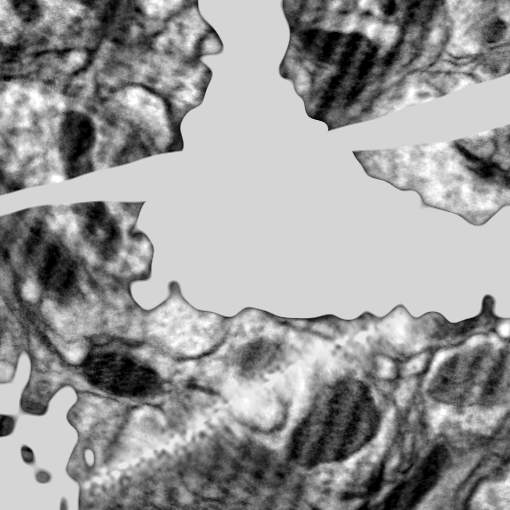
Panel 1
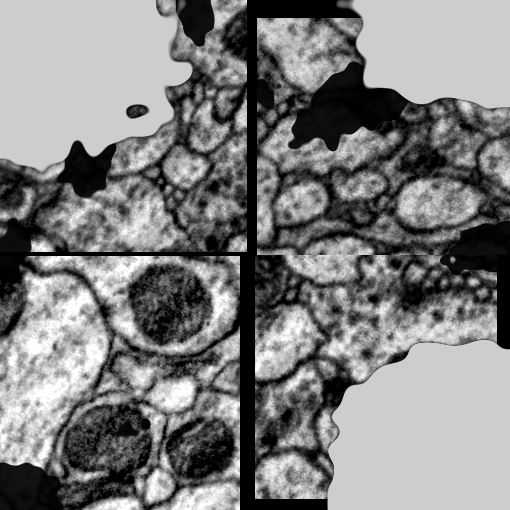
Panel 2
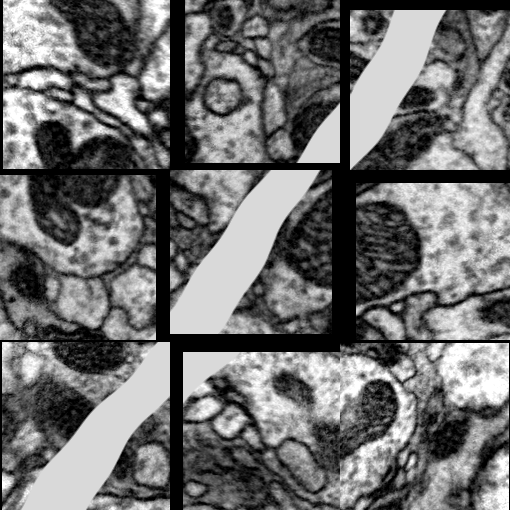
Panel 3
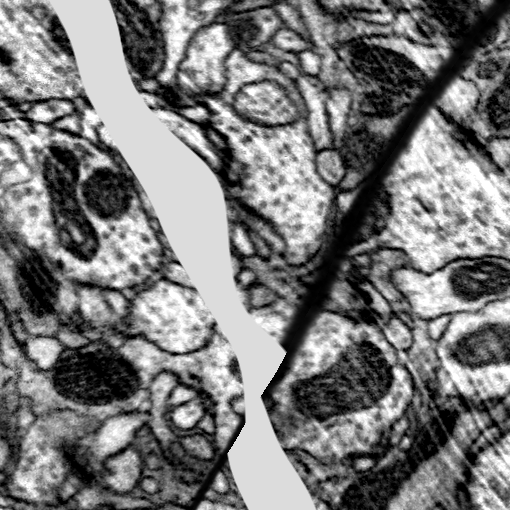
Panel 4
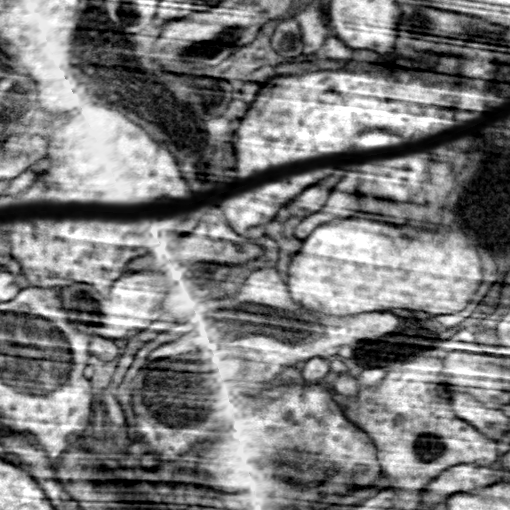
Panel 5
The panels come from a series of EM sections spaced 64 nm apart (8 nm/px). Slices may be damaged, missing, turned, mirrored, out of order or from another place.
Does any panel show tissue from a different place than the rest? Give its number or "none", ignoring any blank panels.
2

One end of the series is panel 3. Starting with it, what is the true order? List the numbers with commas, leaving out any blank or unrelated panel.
3, 4, 1, 5

